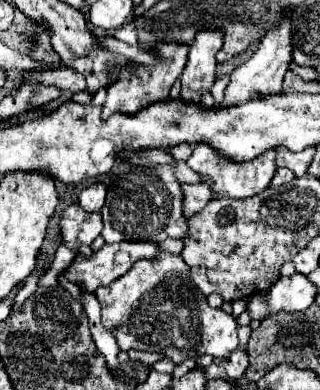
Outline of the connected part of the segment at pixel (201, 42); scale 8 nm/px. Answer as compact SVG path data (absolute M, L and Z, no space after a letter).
M201 30L189 44L189 58L181 74L181 100L199 102L201 92L209 92L215 82L215 54L223 46L223 32Z

